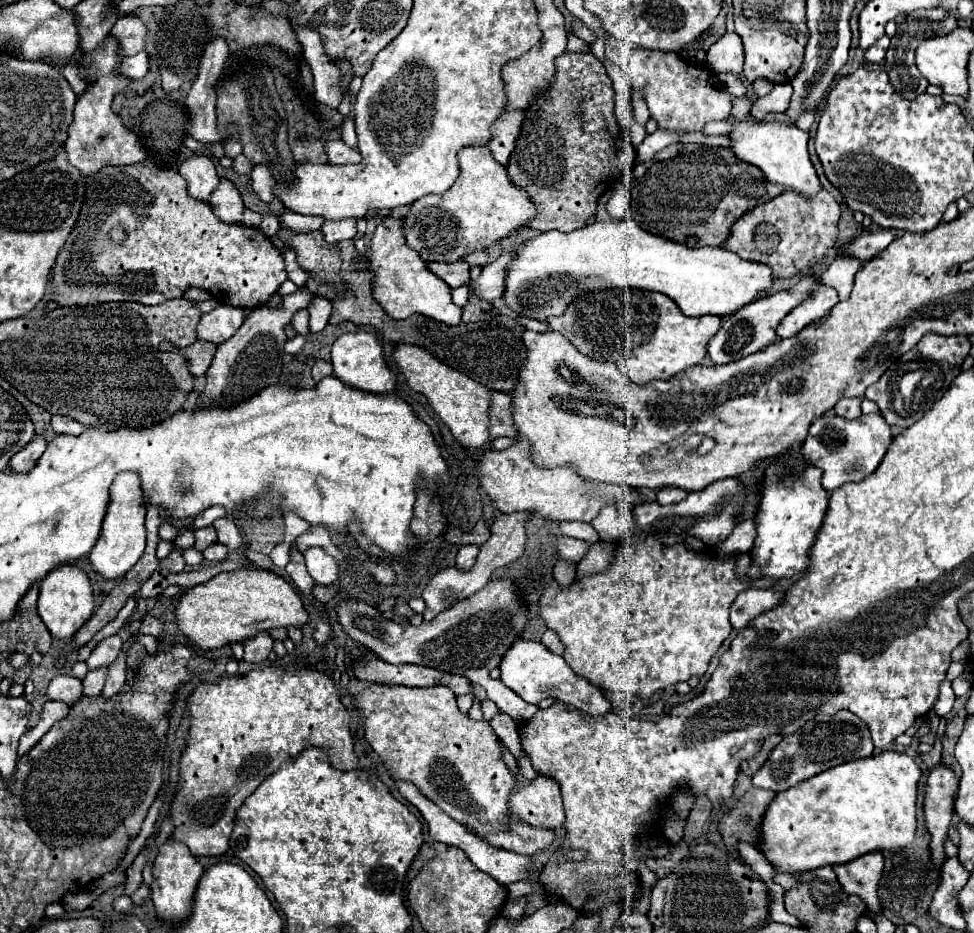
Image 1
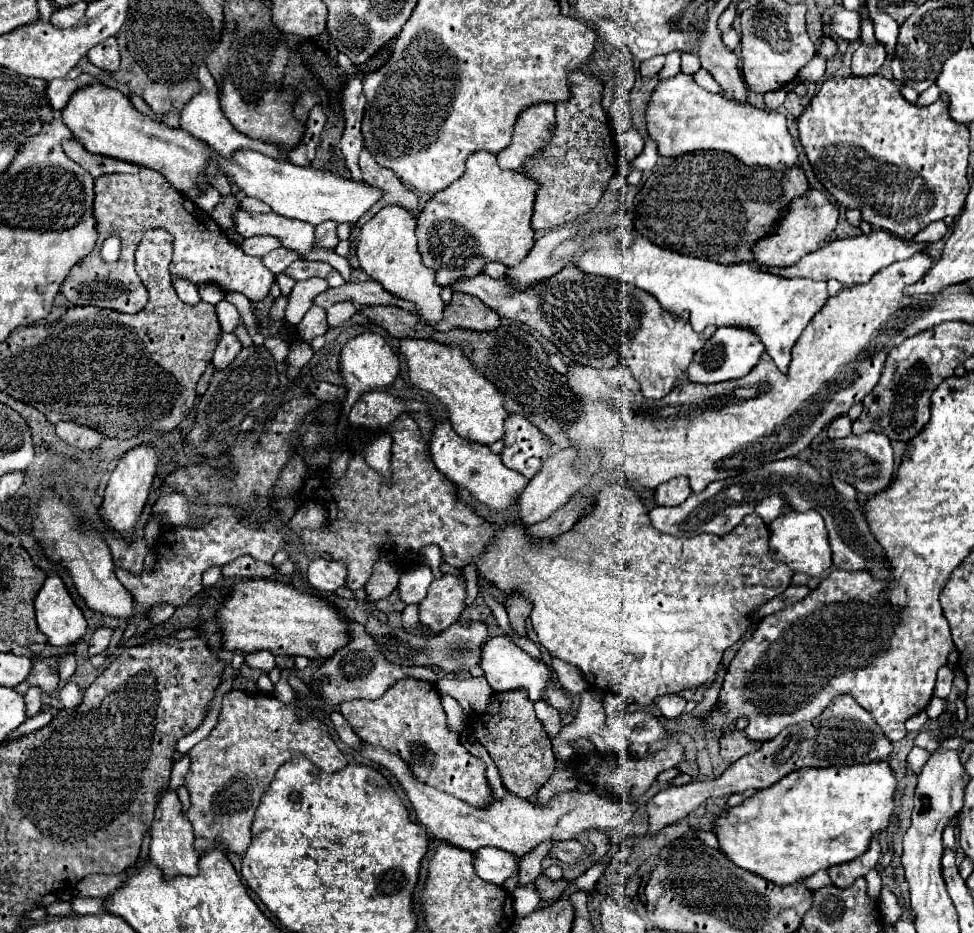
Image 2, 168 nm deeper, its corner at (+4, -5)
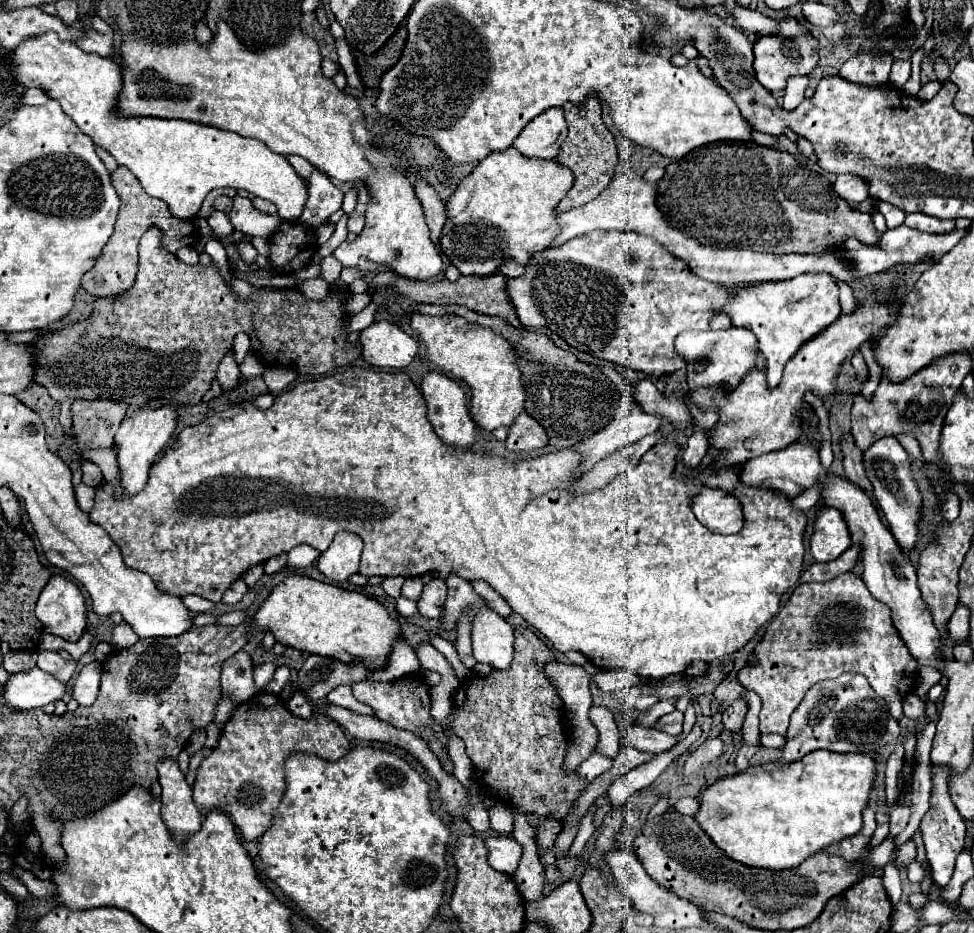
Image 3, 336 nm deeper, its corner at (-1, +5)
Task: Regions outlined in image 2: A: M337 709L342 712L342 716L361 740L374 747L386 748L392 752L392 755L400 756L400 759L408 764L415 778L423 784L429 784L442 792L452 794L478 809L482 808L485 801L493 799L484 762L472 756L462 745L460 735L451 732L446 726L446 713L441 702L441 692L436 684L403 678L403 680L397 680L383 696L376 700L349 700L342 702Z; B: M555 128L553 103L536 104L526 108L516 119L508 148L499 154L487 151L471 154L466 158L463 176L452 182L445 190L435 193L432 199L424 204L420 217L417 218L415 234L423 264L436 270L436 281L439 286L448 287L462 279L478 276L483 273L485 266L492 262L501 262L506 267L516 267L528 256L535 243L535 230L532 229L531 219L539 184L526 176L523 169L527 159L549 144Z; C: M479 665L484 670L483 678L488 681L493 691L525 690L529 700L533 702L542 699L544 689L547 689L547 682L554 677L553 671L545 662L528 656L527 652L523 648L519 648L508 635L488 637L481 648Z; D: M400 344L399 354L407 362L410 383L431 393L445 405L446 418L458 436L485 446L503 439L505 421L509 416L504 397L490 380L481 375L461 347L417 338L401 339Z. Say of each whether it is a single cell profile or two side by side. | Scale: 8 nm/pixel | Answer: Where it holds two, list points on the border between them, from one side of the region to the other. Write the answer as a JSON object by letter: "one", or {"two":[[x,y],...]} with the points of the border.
{"A":"one","B":{"two":[[497,154],[496,161],[501,167],[522,172]]},"C":"one","D":"one"}

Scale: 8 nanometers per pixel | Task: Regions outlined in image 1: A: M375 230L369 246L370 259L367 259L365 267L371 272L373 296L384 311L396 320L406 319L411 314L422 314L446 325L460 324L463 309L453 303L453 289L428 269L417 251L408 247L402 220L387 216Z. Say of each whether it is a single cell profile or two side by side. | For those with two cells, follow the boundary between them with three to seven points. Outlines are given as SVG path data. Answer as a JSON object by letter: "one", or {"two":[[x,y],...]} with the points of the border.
{"A":"one"}

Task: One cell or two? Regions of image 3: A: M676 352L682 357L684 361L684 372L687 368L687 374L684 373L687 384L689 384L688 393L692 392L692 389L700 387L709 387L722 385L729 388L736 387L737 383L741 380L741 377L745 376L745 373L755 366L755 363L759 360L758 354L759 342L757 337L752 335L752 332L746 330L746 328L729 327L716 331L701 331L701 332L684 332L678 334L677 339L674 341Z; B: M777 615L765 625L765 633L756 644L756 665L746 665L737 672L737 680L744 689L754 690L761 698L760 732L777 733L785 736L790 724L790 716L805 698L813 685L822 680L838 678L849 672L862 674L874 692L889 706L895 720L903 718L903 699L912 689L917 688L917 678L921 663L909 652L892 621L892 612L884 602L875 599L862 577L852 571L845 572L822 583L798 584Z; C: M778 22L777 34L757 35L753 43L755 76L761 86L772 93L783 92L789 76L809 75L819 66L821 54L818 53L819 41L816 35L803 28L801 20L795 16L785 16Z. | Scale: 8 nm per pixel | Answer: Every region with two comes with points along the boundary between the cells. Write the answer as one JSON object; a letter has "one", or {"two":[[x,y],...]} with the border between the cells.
{"A":"one","B":"one","C":"one"}

